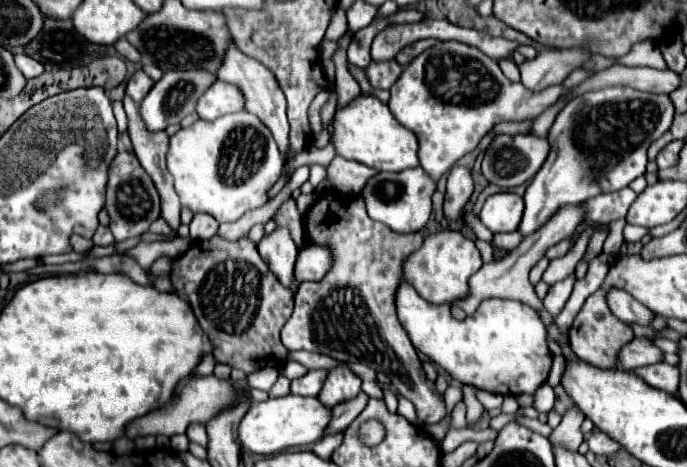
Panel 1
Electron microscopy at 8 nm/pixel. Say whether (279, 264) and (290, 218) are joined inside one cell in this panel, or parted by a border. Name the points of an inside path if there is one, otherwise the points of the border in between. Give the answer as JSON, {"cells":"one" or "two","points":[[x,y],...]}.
{"cells":"two","points":[[276,228],[288,230],[288,234],[290,234],[290,236],[292,237],[292,242],[295,242],[296,250],[298,250],[298,252]]}

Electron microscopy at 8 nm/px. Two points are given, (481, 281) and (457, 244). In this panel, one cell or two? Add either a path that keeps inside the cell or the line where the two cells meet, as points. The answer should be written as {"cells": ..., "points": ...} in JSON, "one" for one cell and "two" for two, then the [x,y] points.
{"cells":"two","points":[[454,306],[456,302],[466,301],[472,297],[470,278],[481,269],[484,262]]}

